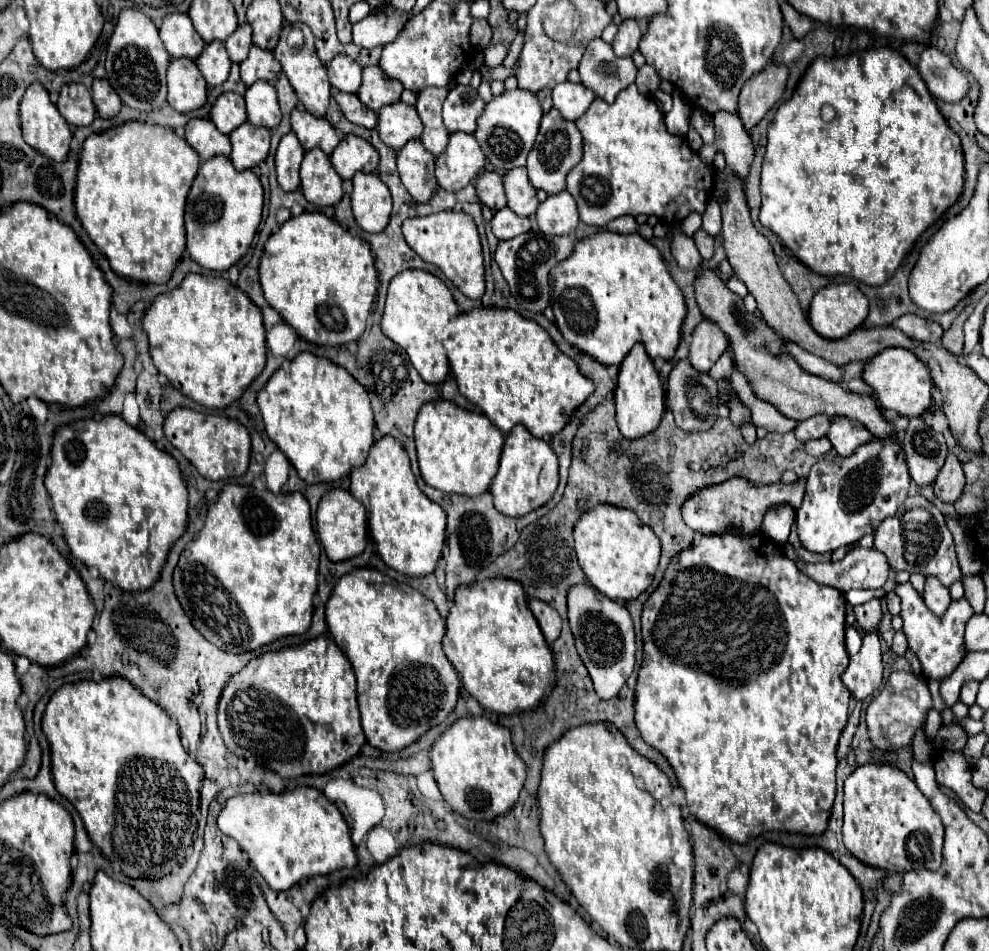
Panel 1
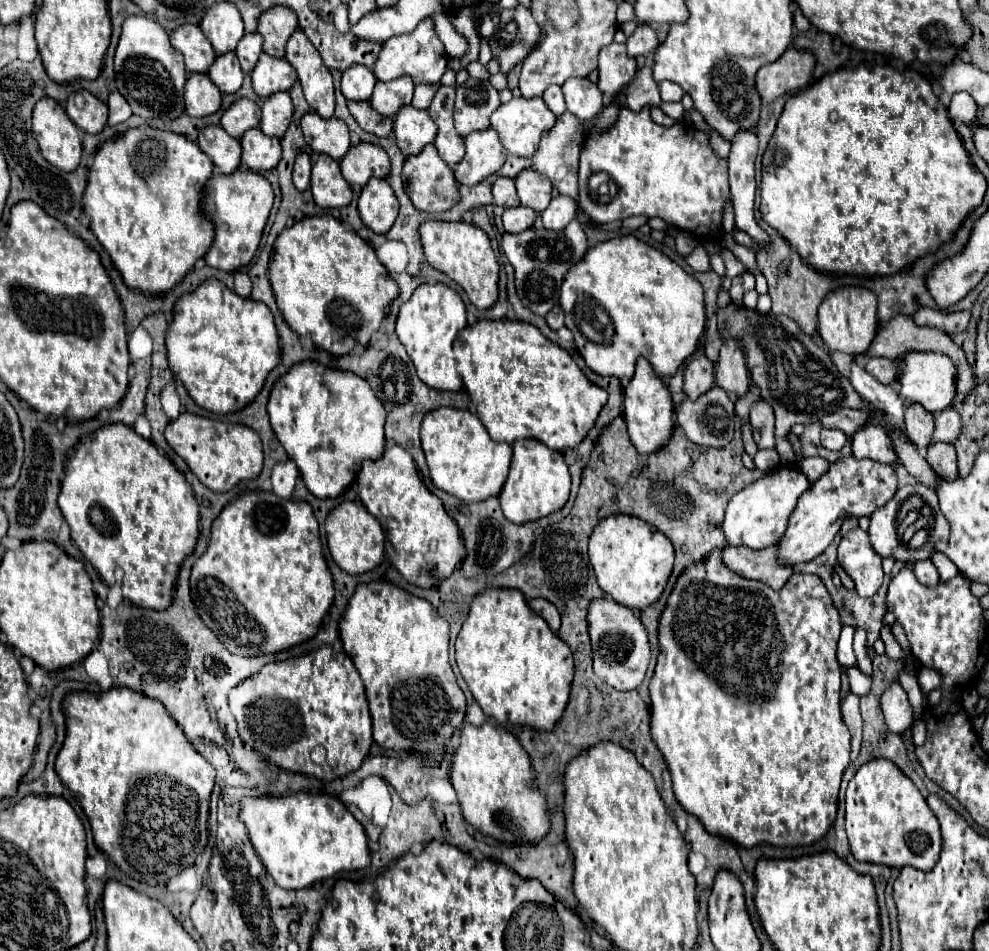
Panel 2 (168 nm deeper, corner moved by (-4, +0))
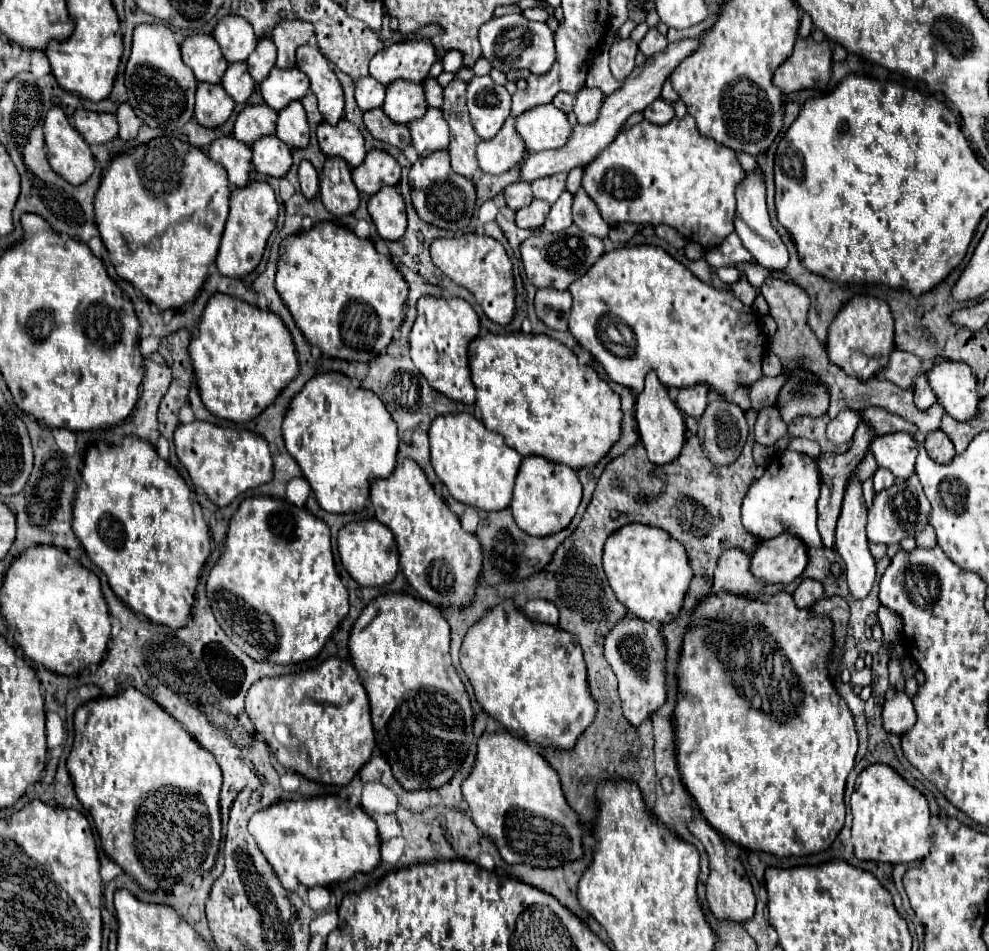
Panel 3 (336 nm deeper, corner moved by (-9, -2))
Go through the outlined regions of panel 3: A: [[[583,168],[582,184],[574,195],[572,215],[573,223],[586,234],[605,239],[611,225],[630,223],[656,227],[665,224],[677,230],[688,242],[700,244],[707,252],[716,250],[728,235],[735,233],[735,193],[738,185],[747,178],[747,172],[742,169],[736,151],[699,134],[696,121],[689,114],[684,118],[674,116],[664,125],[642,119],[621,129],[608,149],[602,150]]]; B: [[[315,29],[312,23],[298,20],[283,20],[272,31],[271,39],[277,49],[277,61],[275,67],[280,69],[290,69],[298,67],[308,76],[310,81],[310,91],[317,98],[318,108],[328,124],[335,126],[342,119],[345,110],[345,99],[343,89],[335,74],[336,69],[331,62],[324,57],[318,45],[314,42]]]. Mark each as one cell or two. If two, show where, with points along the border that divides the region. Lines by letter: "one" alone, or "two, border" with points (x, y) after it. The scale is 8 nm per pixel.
A: two, border (580, 187), (593, 201), (600, 217), (609, 226)
B: two, border (313, 41), (302, 44), (296, 50), (297, 66)

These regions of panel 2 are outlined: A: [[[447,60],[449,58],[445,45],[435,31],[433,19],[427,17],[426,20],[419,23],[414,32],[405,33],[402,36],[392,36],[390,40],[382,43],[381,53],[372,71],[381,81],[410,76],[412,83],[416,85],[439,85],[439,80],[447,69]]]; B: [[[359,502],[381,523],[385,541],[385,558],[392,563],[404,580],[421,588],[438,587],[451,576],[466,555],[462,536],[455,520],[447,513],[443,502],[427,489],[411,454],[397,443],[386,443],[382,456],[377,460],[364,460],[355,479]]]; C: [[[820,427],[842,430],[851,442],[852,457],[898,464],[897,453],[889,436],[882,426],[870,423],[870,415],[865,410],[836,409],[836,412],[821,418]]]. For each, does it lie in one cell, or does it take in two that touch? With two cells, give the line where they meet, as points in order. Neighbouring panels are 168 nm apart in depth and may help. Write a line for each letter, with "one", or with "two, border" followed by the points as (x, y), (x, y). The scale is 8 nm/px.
A: one
B: one
C: two, border (869, 423), (864, 423), (849, 437)

